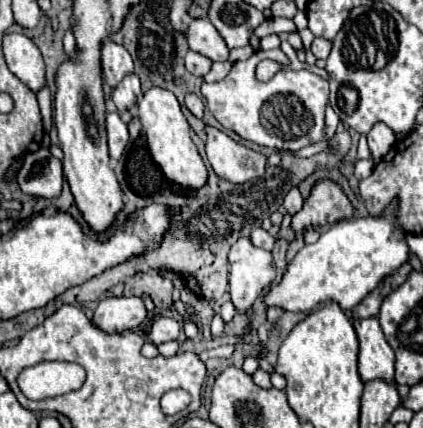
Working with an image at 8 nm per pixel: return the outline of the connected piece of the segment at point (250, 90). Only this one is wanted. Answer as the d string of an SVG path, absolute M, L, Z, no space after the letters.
M281 48L275 50L259 50L253 52L253 56L245 62L235 62L231 72L225 76L225 80L219 82L203 82L201 86L201 94L205 98L207 108L211 110L211 114L215 116L215 120L227 128L233 130L235 134L239 134L243 140L255 142L259 146L267 146L267 148L275 148L275 150L289 150L295 152L303 146L321 142L325 138L325 106L329 104L329 80L311 74L307 70L281 70L277 72L269 82L259 82L255 78L255 66L261 60L275 60L275 62L287 62L287 56L283 54Z

